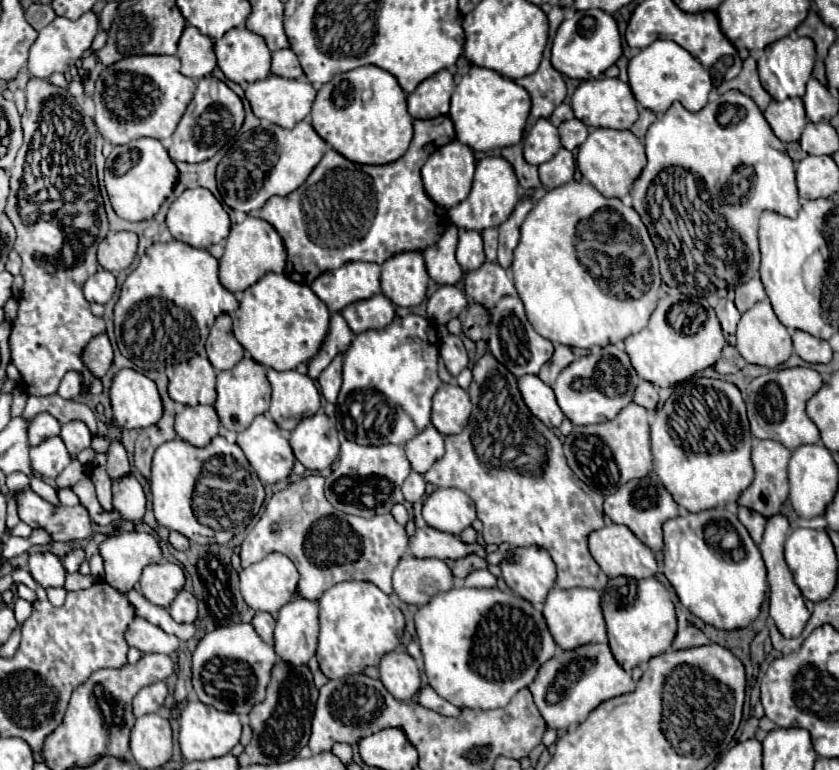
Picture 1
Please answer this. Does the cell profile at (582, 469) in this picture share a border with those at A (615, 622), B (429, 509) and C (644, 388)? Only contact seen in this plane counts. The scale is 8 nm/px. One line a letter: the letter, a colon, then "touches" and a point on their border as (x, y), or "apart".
A: apart
B: apart
C: touches (642, 406)

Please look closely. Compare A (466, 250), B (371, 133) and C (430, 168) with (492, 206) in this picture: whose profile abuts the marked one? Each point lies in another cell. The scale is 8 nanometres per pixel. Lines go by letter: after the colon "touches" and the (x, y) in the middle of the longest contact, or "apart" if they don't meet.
A: touches (470, 230)
B: apart
C: touches (469, 190)

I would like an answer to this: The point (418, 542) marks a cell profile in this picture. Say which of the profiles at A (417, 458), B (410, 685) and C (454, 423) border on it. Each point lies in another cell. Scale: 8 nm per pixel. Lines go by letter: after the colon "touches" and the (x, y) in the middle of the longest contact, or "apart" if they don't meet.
A: apart
B: apart
C: apart

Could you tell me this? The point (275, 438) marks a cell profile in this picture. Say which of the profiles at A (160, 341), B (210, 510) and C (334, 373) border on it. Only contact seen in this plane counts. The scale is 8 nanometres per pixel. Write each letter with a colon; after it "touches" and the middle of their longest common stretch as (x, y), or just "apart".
A: apart
B: touches (250, 465)
C: apart

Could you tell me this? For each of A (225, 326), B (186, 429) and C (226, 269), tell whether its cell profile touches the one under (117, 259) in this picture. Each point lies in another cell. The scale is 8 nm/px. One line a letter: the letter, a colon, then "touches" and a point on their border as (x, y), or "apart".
A: apart
B: apart
C: apart

